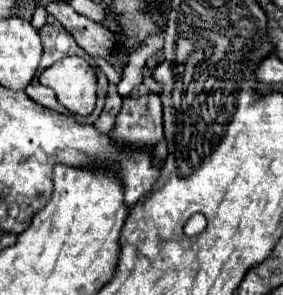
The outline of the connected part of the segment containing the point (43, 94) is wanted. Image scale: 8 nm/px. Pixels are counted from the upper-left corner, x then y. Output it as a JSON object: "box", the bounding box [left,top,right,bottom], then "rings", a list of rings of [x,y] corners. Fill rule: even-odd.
{"box":[26,81,74,117],"rings":[[[30,81],[30,85],[26,87],[26,93],[28,93],[30,99],[36,101],[38,105],[44,105],[44,107],[50,107],[50,109],[54,109],[54,111],[60,111],[60,113],[66,113],[66,115],[72,115],[72,117],[74,117],[74,113],[70,113],[66,107],[62,107],[62,105],[58,103],[54,91],[42,87],[38,81]],[[34,87],[36,87],[36,89],[44,89],[44,91],[34,91]]]}

